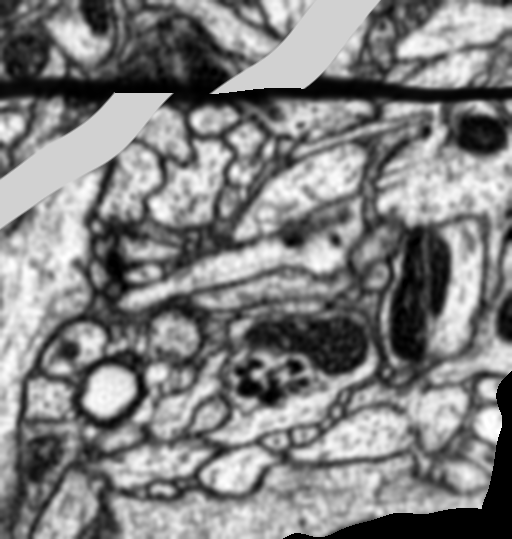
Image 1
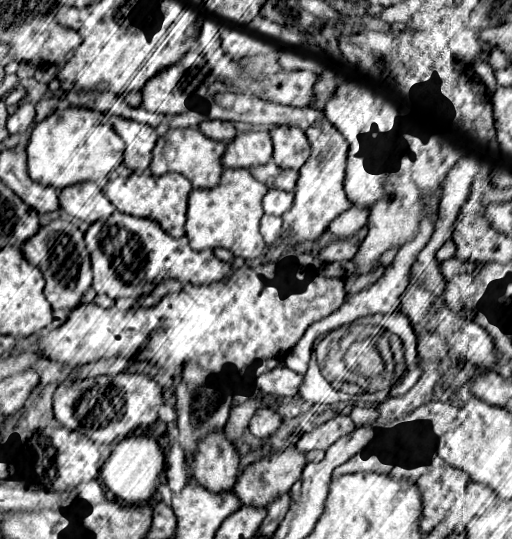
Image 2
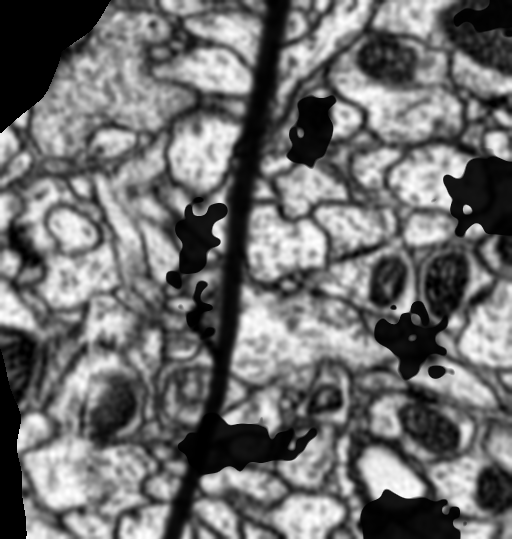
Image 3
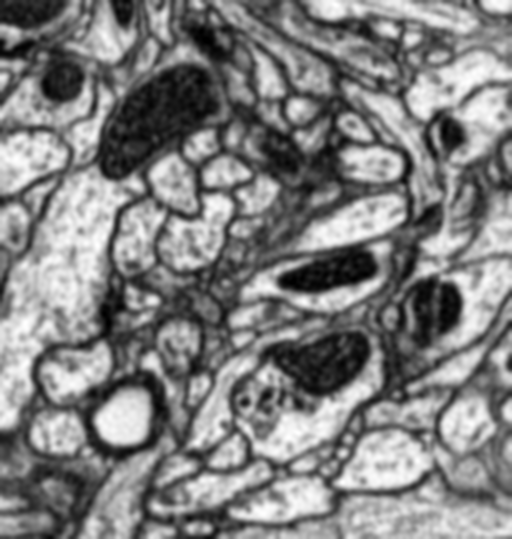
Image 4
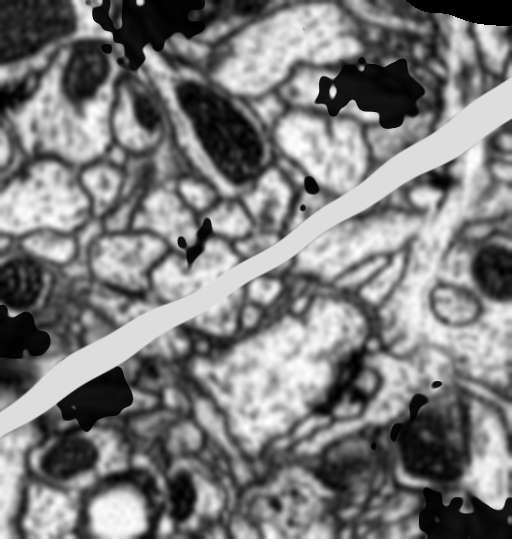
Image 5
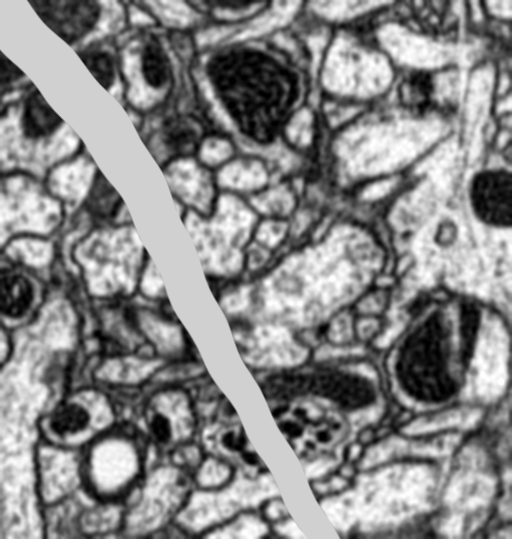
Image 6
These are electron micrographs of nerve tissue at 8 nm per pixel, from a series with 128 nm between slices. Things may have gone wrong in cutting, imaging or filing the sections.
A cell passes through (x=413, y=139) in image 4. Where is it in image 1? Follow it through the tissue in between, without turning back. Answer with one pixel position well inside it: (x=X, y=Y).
(x=230, y=32)

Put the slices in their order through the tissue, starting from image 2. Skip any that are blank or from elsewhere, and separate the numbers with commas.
2, 3, 5, 6, 1, 4

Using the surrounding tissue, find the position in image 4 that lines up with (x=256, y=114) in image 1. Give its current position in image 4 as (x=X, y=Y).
(x=265, y=170)

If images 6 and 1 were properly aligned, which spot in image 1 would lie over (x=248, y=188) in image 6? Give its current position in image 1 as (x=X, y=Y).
(x=224, y=129)

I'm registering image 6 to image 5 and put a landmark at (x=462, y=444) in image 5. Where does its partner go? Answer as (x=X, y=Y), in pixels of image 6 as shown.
(x=460, y=369)

